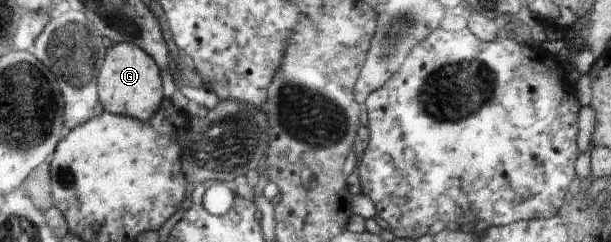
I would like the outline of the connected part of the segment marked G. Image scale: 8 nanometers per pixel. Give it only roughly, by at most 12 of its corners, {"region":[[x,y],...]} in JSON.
{"region":[[127,42],[98,75],[104,111],[140,120],[165,101],[158,63]]}

